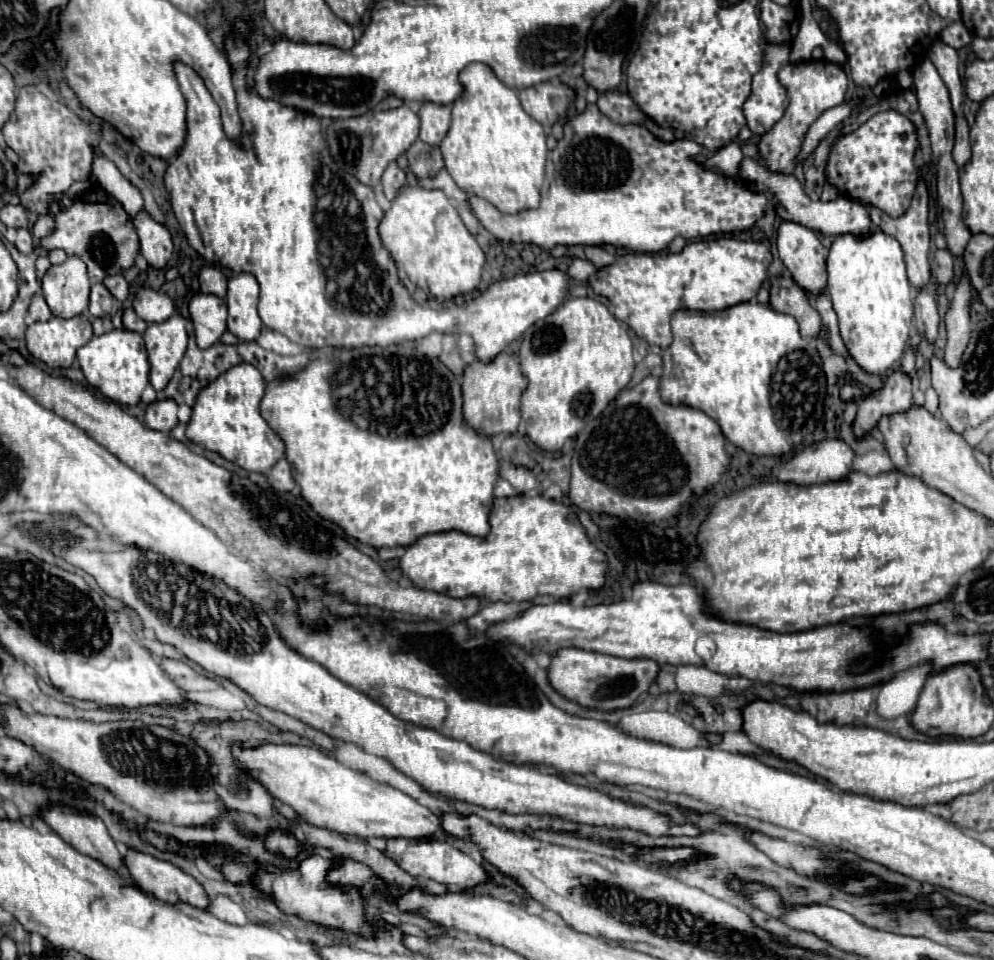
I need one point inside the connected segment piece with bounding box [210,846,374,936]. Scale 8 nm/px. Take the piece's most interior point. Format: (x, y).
(304, 892)

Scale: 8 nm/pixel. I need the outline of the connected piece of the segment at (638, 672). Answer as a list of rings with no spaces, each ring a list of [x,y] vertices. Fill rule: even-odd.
[[[560,648],[552,656],[552,666],[548,670],[550,682],[556,692],[578,702],[580,706],[596,710],[618,710],[634,706],[658,678],[660,664],[648,658],[616,658],[600,652],[586,652],[580,648]]]

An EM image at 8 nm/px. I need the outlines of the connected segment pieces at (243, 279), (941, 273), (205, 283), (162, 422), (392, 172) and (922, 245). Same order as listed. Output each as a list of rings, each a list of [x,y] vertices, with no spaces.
[[[238,274],[228,282],[228,330],[242,342],[256,340],[262,322],[256,310],[258,282],[252,274]]]
[[[936,250],[934,262],[932,262],[932,272],[938,278],[940,284],[948,284],[954,276],[954,260],[948,250]]]
[[[204,266],[200,270],[200,292],[214,294],[218,298],[226,296],[226,276],[216,266]]]
[[[156,400],[146,408],[144,426],[158,432],[170,432],[178,424],[176,412],[178,412],[178,406],[174,400]]]
[[[392,162],[392,164],[386,168],[386,172],[382,174],[382,186],[384,186],[386,198],[392,200],[404,184],[406,184],[406,172],[404,172],[396,162]]]
[[[918,182],[918,188],[914,192],[912,204],[910,208],[900,216],[900,218],[890,218],[886,216],[882,210],[868,206],[872,222],[876,224],[876,228],[880,228],[882,232],[886,232],[888,236],[894,236],[902,250],[904,250],[904,260],[906,260],[906,268],[908,268],[908,280],[910,284],[916,288],[916,292],[920,292],[922,288],[928,286],[930,282],[930,262],[928,262],[928,254],[930,254],[930,228],[928,228],[928,190],[924,186],[924,182]]]

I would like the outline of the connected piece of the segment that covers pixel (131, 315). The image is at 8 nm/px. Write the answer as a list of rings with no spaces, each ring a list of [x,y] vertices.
[[[126,308],[122,314],[122,324],[126,330],[134,330],[134,332],[144,332],[146,330],[146,322],[142,318],[136,316],[136,312],[132,308]]]

